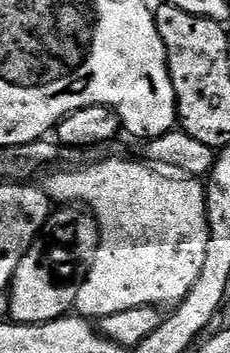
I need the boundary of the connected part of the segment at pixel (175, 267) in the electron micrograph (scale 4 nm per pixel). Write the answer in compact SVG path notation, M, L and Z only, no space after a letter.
M113 156L110 160L97 160L94 164L85 162L80 166L65 166L62 172L50 171L50 176L43 181L50 201L61 206L84 205L101 232L89 276L83 282L77 299L76 311L86 318L119 314L119 310L131 310L135 306L176 306L187 298L195 286L207 259L209 223L205 217L206 185L201 180L172 180L170 176L159 174L148 163L138 160L120 160Z

